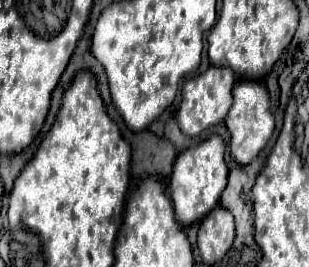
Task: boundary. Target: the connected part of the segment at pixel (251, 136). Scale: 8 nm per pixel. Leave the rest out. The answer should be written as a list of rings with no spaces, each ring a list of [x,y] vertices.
[[[239,81],[233,89],[233,107],[229,109],[229,115],[225,119],[225,125],[231,133],[231,155],[239,165],[251,163],[259,151],[267,145],[269,137],[275,129],[275,119],[269,109],[269,93],[267,89],[257,81]]]

